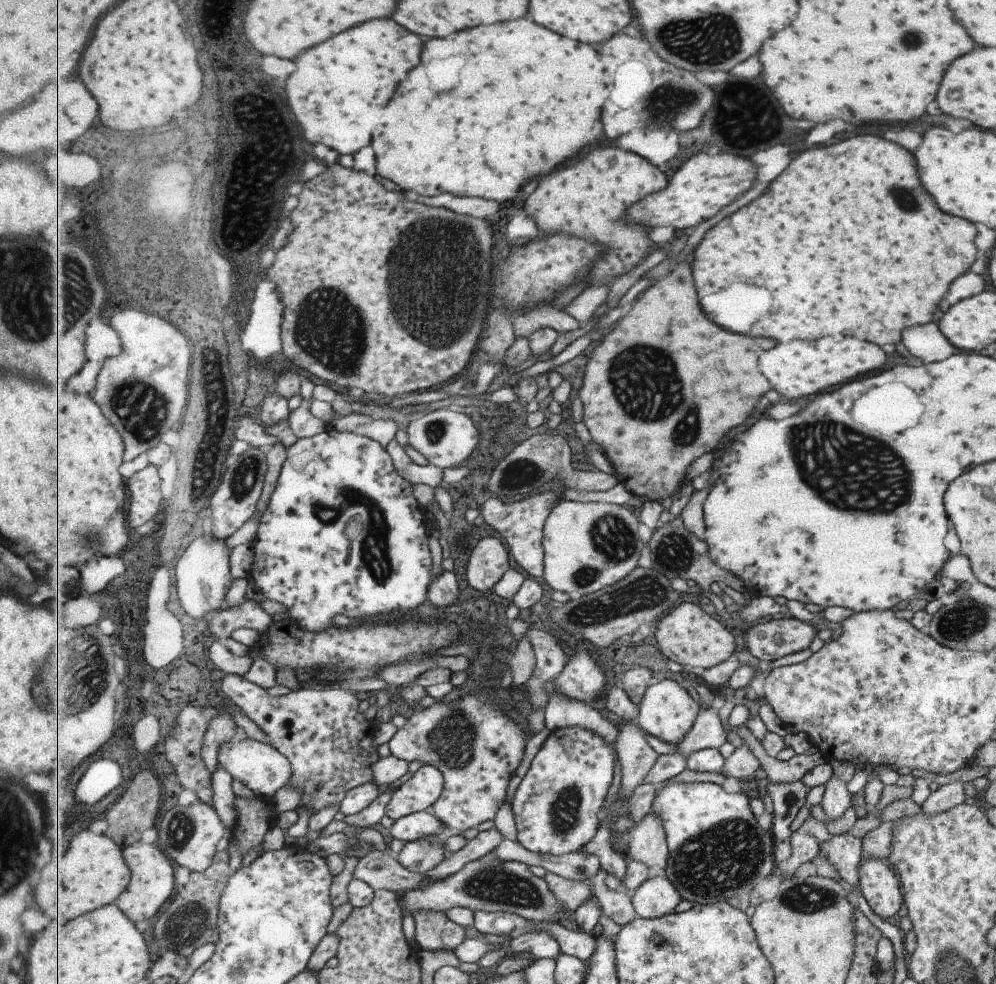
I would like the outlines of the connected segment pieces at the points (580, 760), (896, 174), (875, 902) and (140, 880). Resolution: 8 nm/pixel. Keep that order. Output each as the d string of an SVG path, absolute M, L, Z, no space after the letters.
M569 726L554 730L532 760L514 794L512 808L519 826L518 842L531 852L549 856L564 856L587 846L597 835L602 822L603 802L613 784L615 765L619 763L616 741L608 744L595 732L584 727Z
M861 134L851 136L845 142L827 148L811 148L797 156L791 166L771 184L769 192L763 194L753 204L741 208L729 218L721 219L719 224L709 230L694 252L692 272L694 274L696 289L703 310L723 328L731 328L733 332L743 332L749 336L769 336L779 342L815 342L819 336L833 336L833 334L849 334L861 340L871 340L873 344L897 344L901 338L901 330L927 324L933 320L933 312L939 308L943 294L947 292L951 280L967 272L973 260L979 260L975 250L975 225L968 220L953 218L943 214L933 198L923 190L917 178L916 162L913 156L901 148L899 144L887 142L885 138Z
M885 858L861 859L856 872L859 891L872 913L886 919L899 911L902 901L900 881Z
M135 842L123 849L123 856L131 868L133 878L130 887L117 900L117 905L129 916L135 924L151 920L158 916L162 908L166 906L167 900L173 896L175 890L175 870L171 860L159 850L155 843Z

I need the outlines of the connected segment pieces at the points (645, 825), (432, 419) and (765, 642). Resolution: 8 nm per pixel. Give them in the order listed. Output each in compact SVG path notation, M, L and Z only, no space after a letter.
M652 811L641 824L631 832L631 852L628 860L643 862L649 868L661 868L666 871L669 862L670 849L667 841L665 820L659 812Z
M454 407L437 409L417 416L407 426L409 444L426 457L429 463L435 463L441 468L468 466L467 460L479 446L479 432L473 420Z
M786 617L782 620L766 620L763 624L751 626L742 637L747 645L747 650L760 662L773 663L778 659L787 657L806 650L815 640L815 626L801 622L799 618Z

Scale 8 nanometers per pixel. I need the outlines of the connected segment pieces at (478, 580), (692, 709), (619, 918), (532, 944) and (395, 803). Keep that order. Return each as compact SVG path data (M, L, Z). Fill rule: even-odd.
M489 536L481 539L468 562L468 584L482 593L492 591L505 572L510 570L509 566L509 552L499 538Z
M673 680L654 681L645 694L642 704L639 706L638 724L643 731L659 740L679 744L687 737L687 732L693 729L693 724L701 712L701 705L687 692L685 685L679 686Z
M601 868L599 874L588 881L593 893L600 900L602 909L605 910L605 914L609 918L613 918L619 925L625 926L634 922L639 917L637 910L635 910L632 894L626 889L619 891L609 888L606 884L607 876L609 873Z
M545 930L527 932L527 934L512 938L510 941L511 947L506 950L505 958L517 956L520 952L528 952L536 958L556 958L557 960L563 954L562 947L555 940L555 936L551 936Z
M424 765L397 788L387 806L387 815L393 821L409 814L430 810L442 796L444 776L434 765Z

